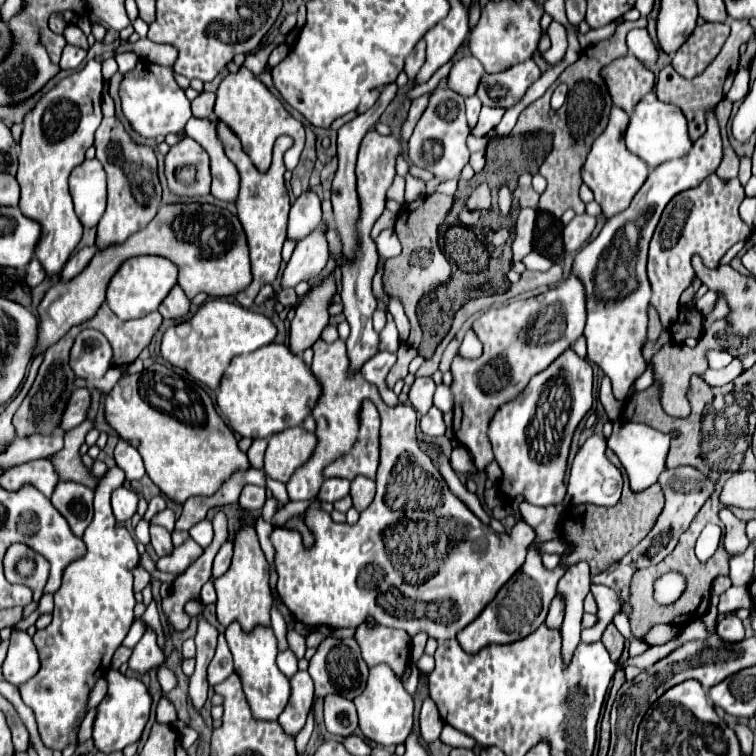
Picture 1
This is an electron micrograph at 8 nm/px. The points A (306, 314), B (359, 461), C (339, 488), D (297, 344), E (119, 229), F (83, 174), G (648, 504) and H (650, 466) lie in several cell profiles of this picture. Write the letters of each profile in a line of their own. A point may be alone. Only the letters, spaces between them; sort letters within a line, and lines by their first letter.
A D
B
C
E
F
G
H

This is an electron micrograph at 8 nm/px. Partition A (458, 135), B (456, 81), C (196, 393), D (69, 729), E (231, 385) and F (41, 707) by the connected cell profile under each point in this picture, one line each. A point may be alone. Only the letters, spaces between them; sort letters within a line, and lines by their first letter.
A
B
C
D F
E

